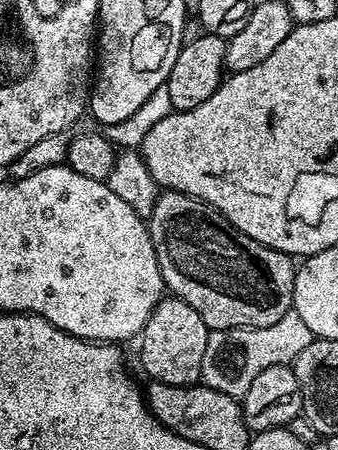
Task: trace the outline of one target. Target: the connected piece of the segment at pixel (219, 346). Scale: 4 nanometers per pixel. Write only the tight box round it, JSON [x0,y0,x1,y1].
[200,310,311,398]

